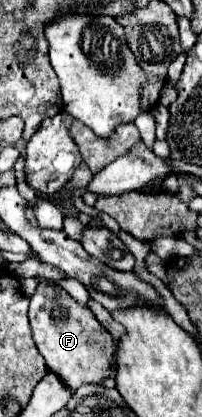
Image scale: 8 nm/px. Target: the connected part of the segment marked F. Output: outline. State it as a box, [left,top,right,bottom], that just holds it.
[29,279,117,391]

